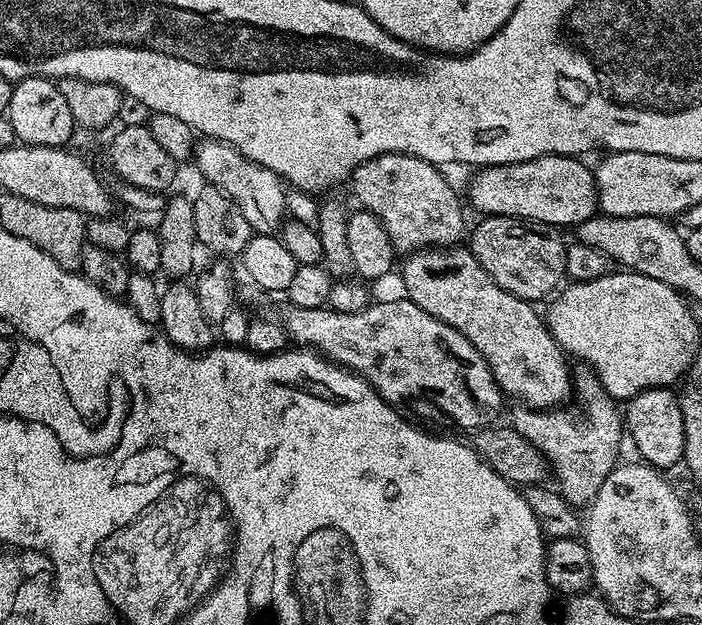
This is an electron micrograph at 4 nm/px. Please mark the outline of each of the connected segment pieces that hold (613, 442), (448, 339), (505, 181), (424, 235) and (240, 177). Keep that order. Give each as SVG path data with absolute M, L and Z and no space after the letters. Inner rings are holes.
M580 366L574 372L574 392L584 396L588 408L600 408L600 417L592 416L583 424L563 410L537 410L527 406L516 406L512 412L510 427L518 430L534 450L538 450L545 459L551 475L556 476L555 487L566 503L571 506L587 506L602 490L602 482L616 469L620 456L620 443L626 440L626 425L617 401L607 395L596 373L587 366Z
M407 298L384 300L381 304L369 303L367 308L354 314L342 314L330 307L302 310L285 307L282 323L289 341L304 350L319 352L325 360L339 364L354 375L360 376L382 399L389 402L412 400L415 396L425 396L440 412L445 412L456 424L467 430L486 428L500 412L500 403L506 400L496 384L488 363L478 354L472 343L458 331L443 324L438 318L426 314L422 306Z
M549 154L526 162L494 164L484 166L472 180L468 188L468 200L484 216L517 216L523 220L537 220L553 226L575 226L597 215L596 177L591 167L583 164L583 159L574 156Z
M400 152L375 156L352 172L350 185L359 204L382 222L393 249L403 254L453 247L464 230L464 214L455 190L437 165Z
M201 139L194 148L195 160L197 170L208 179L205 181L211 187L222 190L222 194L230 197L234 206L242 210L246 222L250 222L253 233L276 234L281 231L281 225L286 220L286 184L278 174L274 174L274 170L258 166L258 162L246 158L225 140Z

